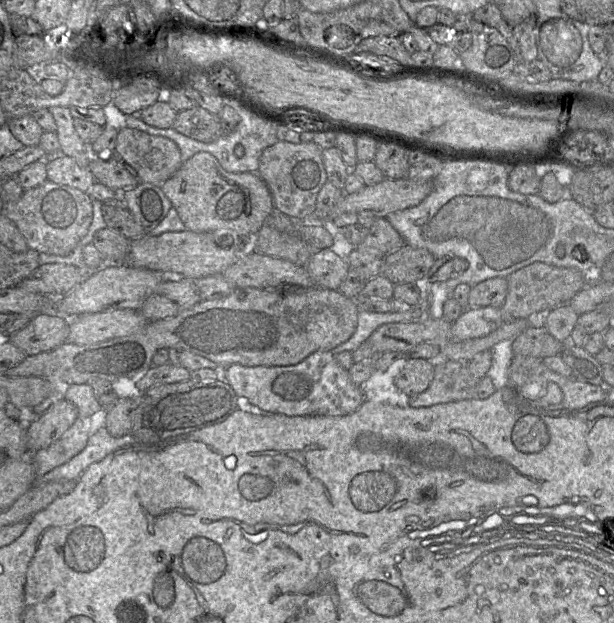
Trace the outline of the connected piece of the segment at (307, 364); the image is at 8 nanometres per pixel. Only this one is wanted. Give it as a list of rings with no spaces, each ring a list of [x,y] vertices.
[[[316,351],[303,361],[288,366],[243,366],[232,364],[224,368],[224,377],[237,396],[247,398],[251,404],[266,413],[280,413],[287,416],[345,416],[355,412],[365,401],[361,387],[352,381],[349,371],[338,364],[331,351]]]

